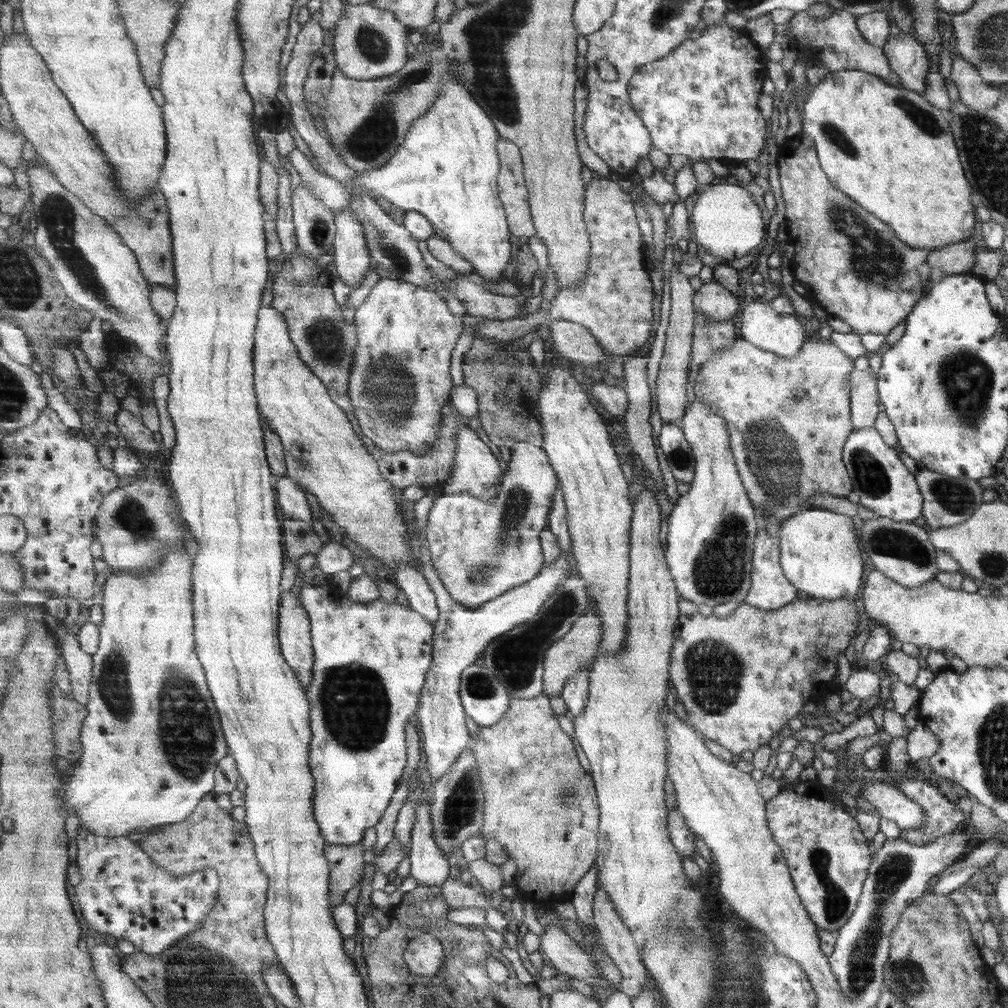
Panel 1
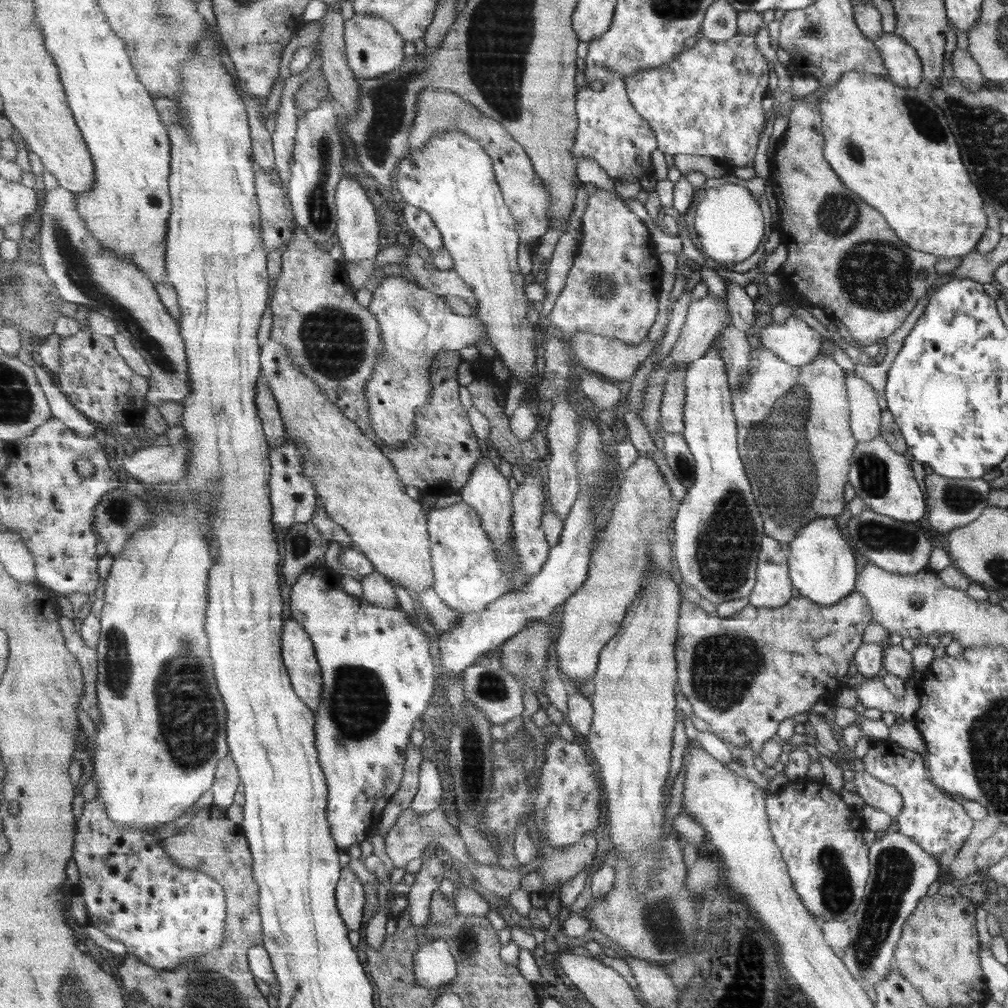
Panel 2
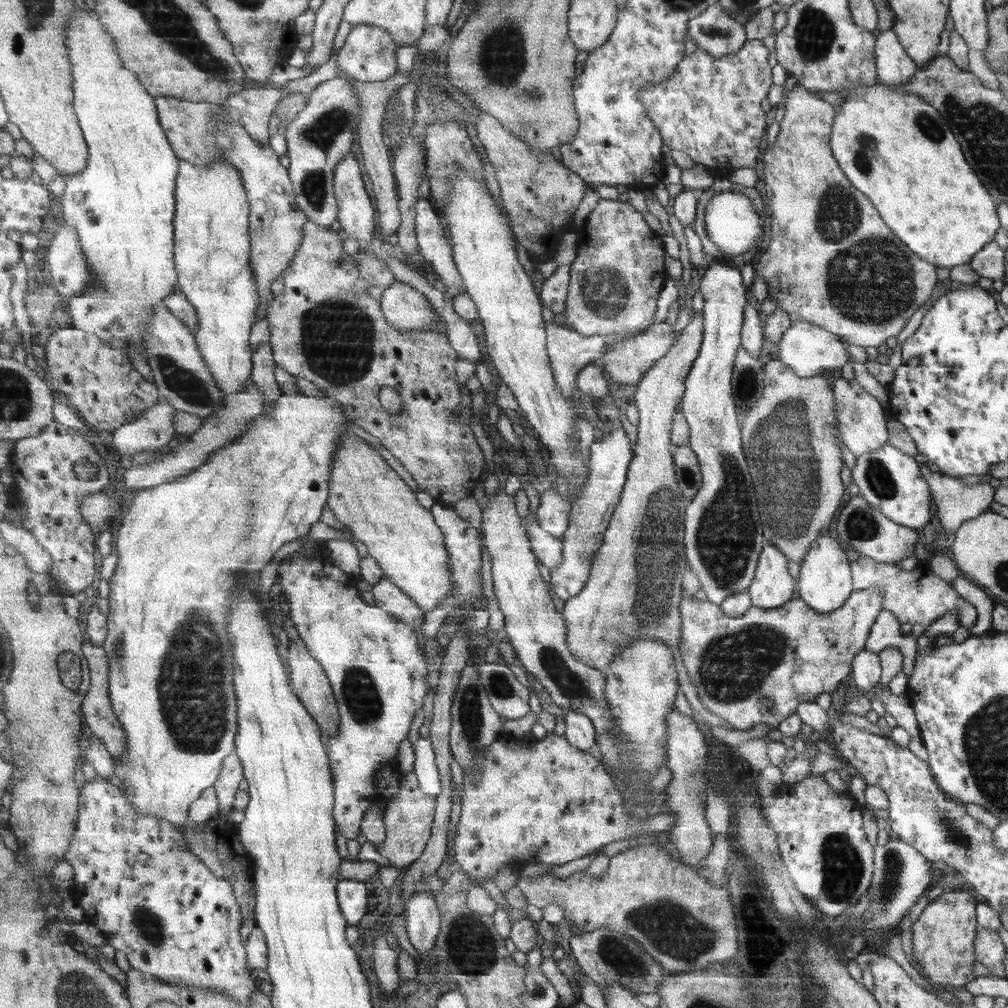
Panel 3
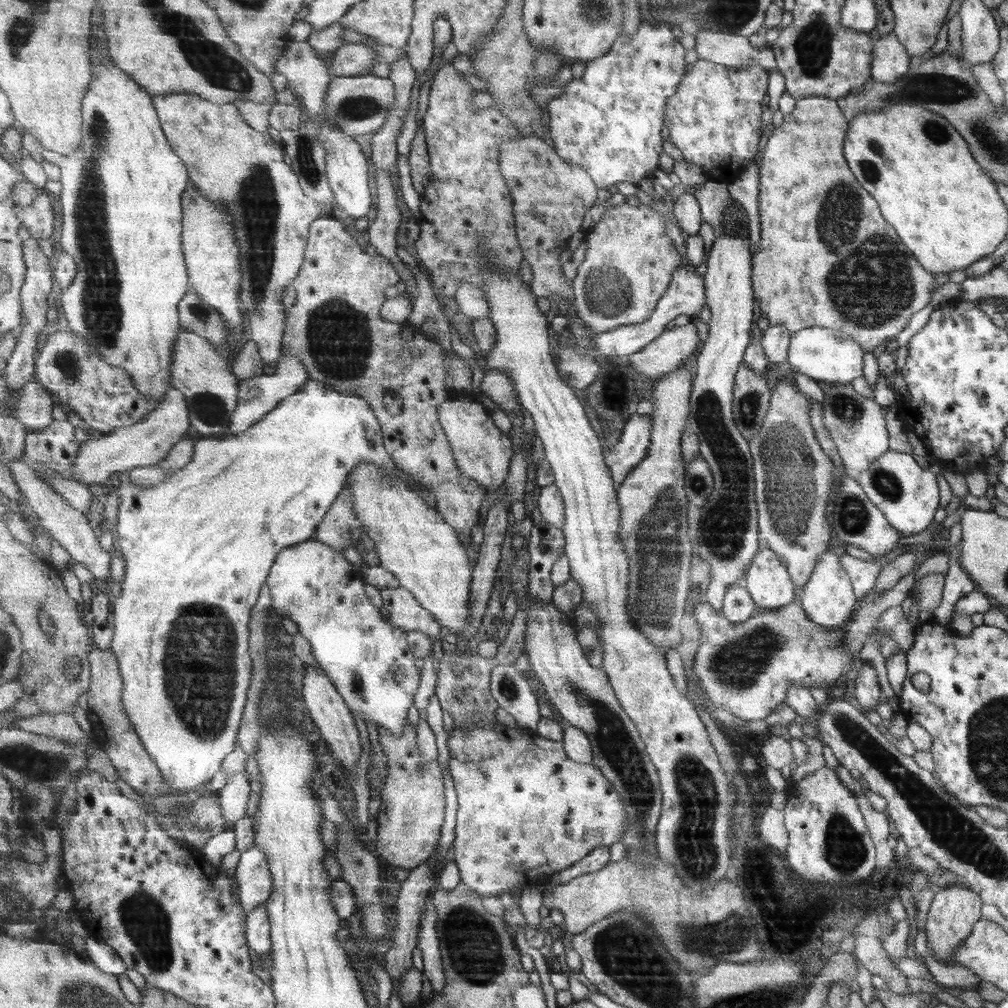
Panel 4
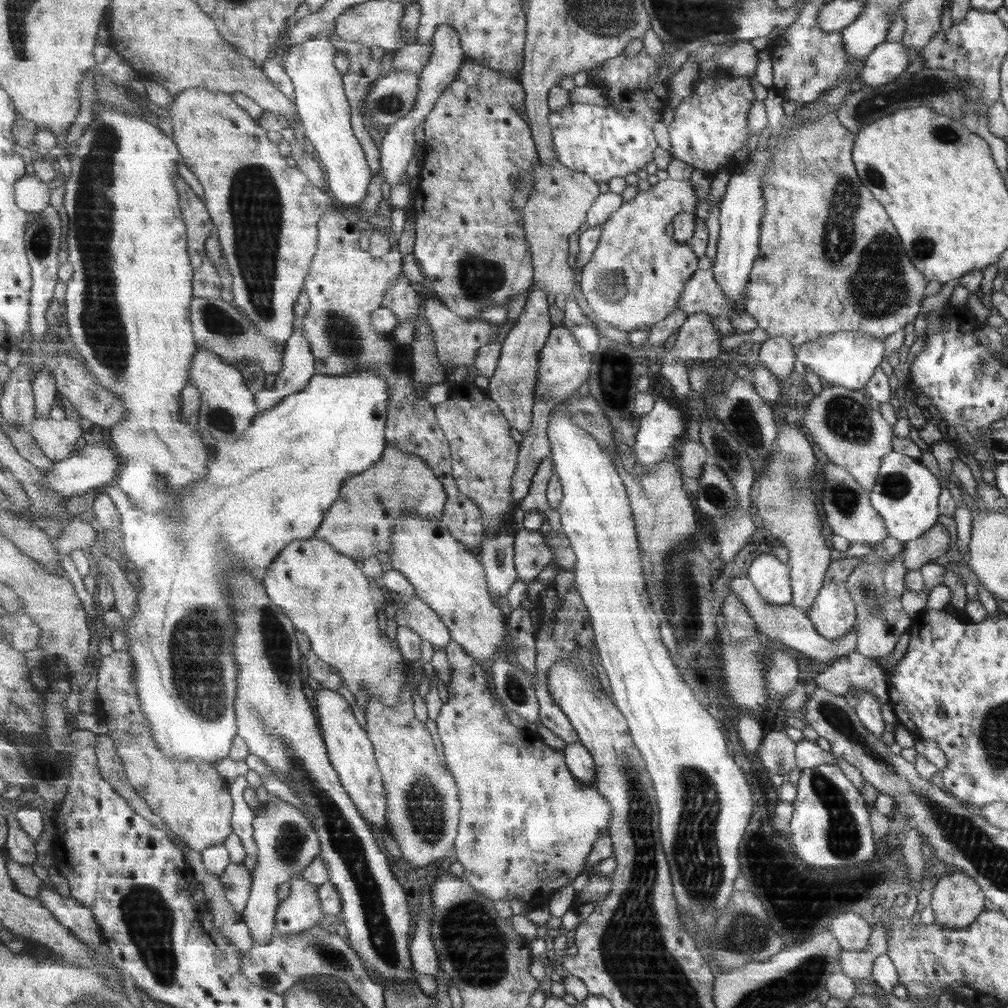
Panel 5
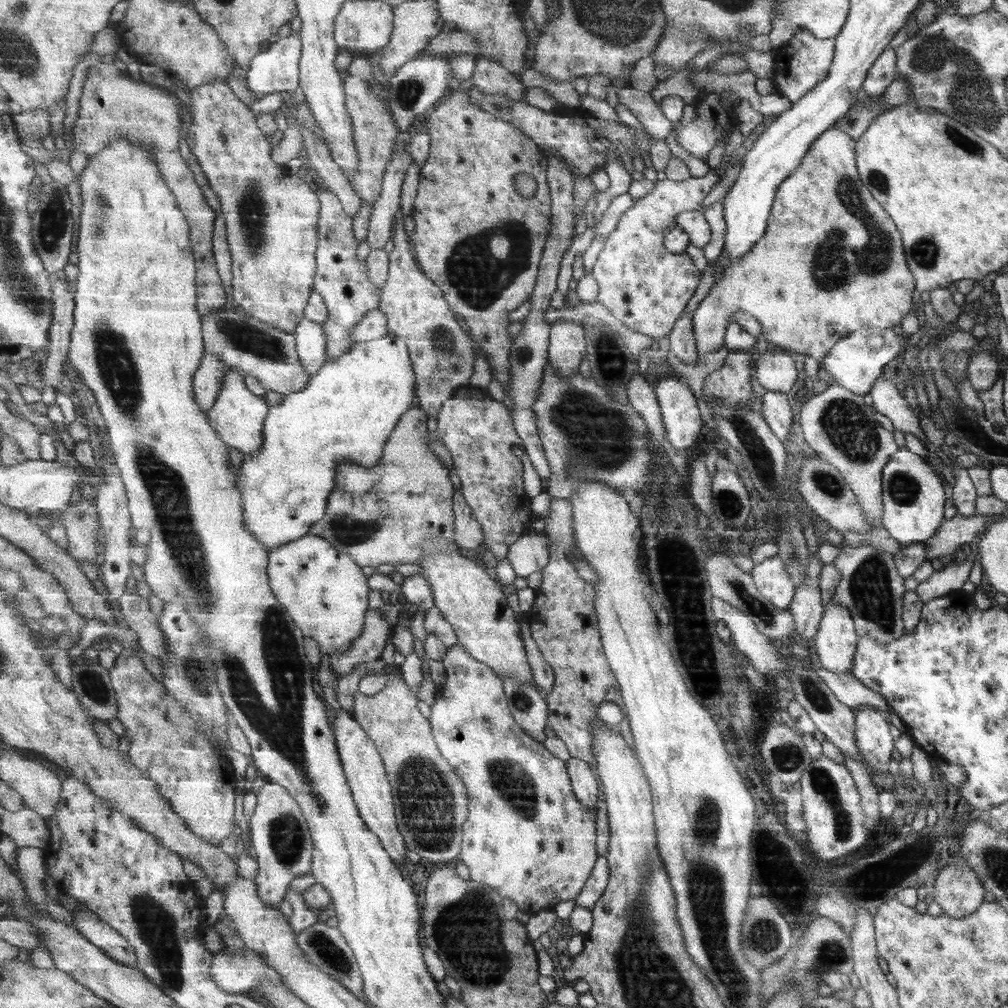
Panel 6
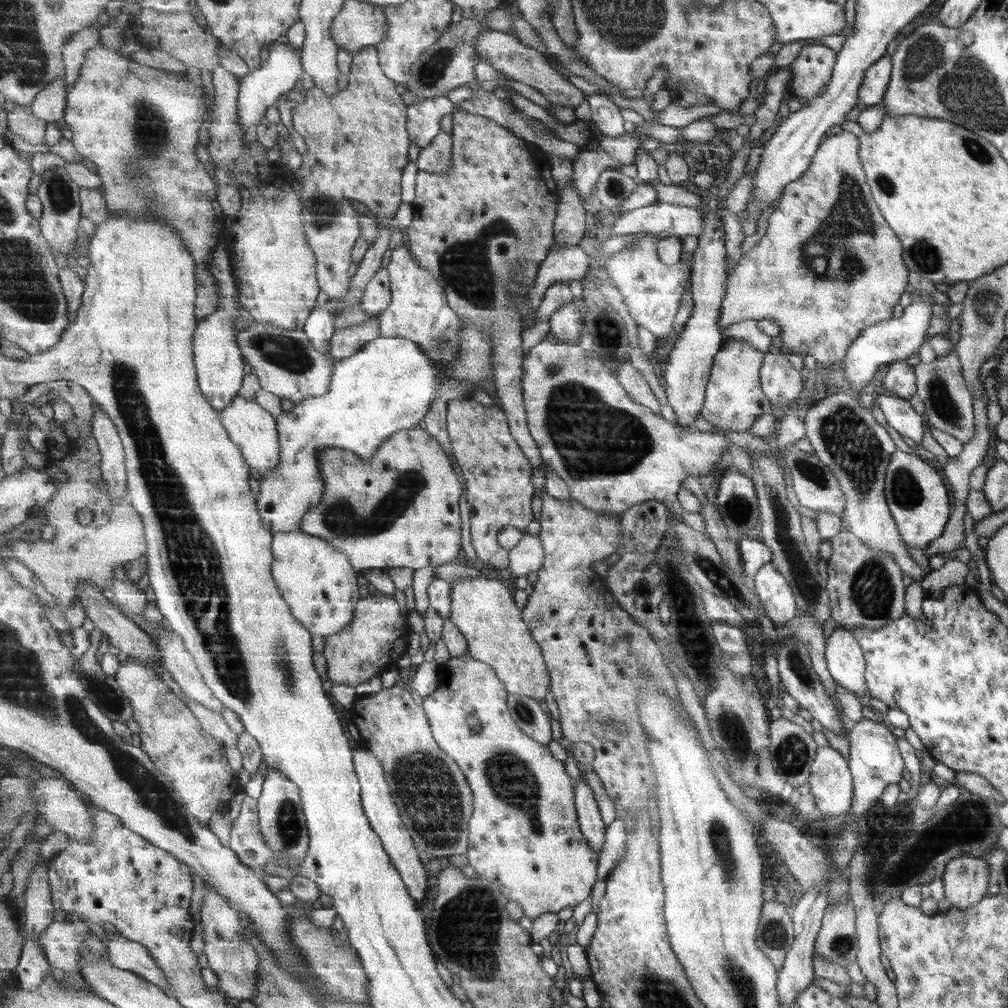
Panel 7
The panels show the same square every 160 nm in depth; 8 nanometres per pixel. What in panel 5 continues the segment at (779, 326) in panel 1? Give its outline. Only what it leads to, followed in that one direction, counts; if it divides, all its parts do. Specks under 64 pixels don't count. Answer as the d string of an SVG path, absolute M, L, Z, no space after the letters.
M837 331L829 336L820 336L794 347L794 357L809 368L821 380L846 389L863 389L872 377L874 368L881 362L883 343L874 336L862 332Z

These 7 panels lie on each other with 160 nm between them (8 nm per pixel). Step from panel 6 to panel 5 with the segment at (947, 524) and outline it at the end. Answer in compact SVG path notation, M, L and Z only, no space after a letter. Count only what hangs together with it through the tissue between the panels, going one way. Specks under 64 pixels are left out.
M935 523L919 538L904 542L901 553L906 572L919 570L923 564L932 563L951 547L945 527Z

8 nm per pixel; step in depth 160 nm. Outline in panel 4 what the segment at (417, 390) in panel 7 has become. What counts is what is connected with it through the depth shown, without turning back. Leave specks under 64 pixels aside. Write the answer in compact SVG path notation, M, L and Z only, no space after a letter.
M308 377L308 380L304 384L304 388L300 391L298 390L295 394L290 394L285 397L280 405L268 412L260 422L257 422L255 425L251 426L249 430L245 432L239 432L239 434L228 434L225 437L220 438L207 438L199 440L195 444L195 453L193 456L193 461L185 468L179 470L178 472L169 473L168 478L165 480L165 483L155 485L155 487L149 487L149 489L143 489L142 487L137 487L132 484L132 481L123 484L117 488L117 495L121 498L118 508L118 545L117 545L117 554L120 555L125 561L125 575L124 580L121 583L121 595L113 599L114 606L114 637L112 642L111 650L115 653L115 656L118 656L118 661L120 664L122 677L126 688L123 691L123 706L126 708L130 719L134 722L134 727L138 732L138 735L142 738L143 744L146 746L147 752L150 752L151 758L159 765L159 768L162 770L163 776L165 777L166 783L170 784L170 792L168 794L184 794L188 790L195 790L198 786L207 785L211 782L211 778L219 772L219 768L223 768L223 763L228 754L231 754L235 750L235 747L238 745L237 736L239 736L239 726L243 722L243 710L245 710L245 704L247 704L247 692L249 692L249 686L251 686L251 678L253 678L253 664L251 663L251 656L249 656L249 624L251 624L251 610L253 606L257 604L257 598L259 598L259 592L261 592L261 586L266 583L269 579L270 571L273 569L273 564L275 564L278 555L280 552L287 547L293 547L296 544L308 541L313 538L314 534L318 530L318 526L322 523L322 520L325 518L326 514L331 507L334 507L335 501L339 499L339 496L342 494L342 491L345 489L348 478L350 478L351 471L355 471L359 465L363 463L375 463L383 470L391 470L396 474L405 475L405 481L407 482L410 489L412 489L416 494L422 496L422 489L413 481L407 478L407 475L403 470L397 467L395 460L391 457L391 454L386 452L386 446L383 444L383 432L382 425L377 420L378 416L375 414L375 411L371 408L370 402L365 400L363 397L357 396L355 393L340 393L337 389L326 385L323 381L313 380Z

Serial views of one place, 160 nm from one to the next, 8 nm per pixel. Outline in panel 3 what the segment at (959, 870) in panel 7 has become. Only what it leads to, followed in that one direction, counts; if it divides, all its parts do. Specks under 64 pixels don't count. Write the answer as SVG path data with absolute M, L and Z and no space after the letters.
M966 891L942 892L923 908L913 924L909 924L912 950L917 964L932 984L964 988L976 978L973 954L975 940L976 901Z

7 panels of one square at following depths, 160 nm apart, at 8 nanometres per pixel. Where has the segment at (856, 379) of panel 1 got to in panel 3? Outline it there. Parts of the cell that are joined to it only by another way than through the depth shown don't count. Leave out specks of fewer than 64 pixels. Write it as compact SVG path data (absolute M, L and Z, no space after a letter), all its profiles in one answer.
M837 375L831 379L831 387L836 409L837 431L845 448L857 457L883 447L883 444L887 443L887 430L883 417L885 413L879 402L854 379L846 380Z

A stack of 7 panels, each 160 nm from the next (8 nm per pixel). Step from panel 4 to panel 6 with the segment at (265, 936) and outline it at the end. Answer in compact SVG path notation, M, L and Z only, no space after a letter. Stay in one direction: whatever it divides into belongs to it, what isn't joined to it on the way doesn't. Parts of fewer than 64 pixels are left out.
M268 780L259 791L256 811L249 821L249 827L252 846L260 866L254 881L261 900L269 908L280 909L291 882L312 872L314 842L306 816L287 788Z

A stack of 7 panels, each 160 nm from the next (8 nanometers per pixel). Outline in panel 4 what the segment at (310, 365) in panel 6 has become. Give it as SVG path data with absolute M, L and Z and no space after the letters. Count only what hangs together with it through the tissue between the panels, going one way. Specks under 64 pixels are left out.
M282 353L282 358L278 360L275 373L241 380L239 383L238 407L234 418L231 419L231 426L225 431L225 436L249 430L251 426L260 422L268 412L275 410L285 397L303 389L307 380L308 374L304 362L292 354L285 353Z

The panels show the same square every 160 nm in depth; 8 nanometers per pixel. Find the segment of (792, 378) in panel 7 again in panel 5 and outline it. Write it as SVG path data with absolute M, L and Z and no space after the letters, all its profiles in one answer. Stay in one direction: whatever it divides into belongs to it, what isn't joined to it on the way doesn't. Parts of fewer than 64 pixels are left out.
M775 336L760 343L758 361L777 379L786 380L792 372L794 347L782 336Z

